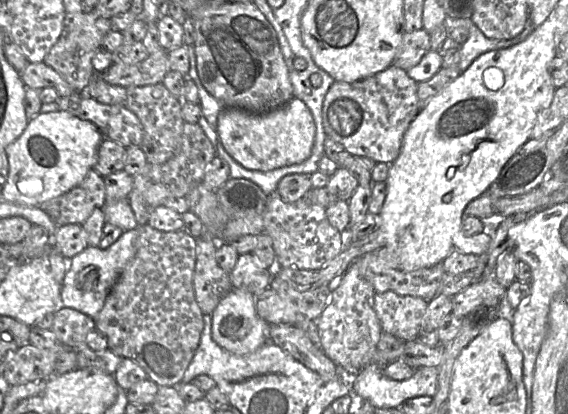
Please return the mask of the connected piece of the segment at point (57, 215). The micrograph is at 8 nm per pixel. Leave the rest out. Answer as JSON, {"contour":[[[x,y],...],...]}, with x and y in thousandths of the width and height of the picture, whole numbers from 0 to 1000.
{"contour":[[[165,406],[146,437],[121,464],[72,495],[100,546],[139,541],[144,546],[169,502],[187,490],[183,428]]]}

